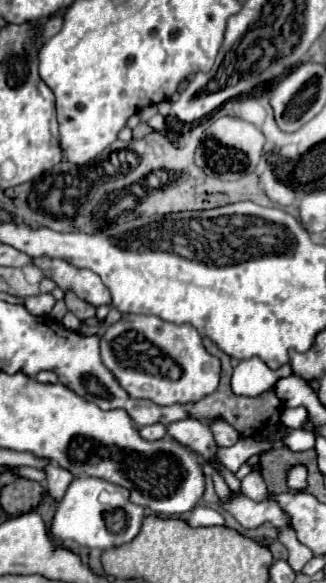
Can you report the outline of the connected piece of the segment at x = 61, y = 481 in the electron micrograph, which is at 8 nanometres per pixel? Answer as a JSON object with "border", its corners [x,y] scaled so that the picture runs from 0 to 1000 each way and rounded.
{"border":[[[160,794],[129,801],[129,808],[141,811],[141,839],[147,839],[147,846],[178,859],[196,849],[202,835],[215,832],[221,811],[209,811],[202,804],[184,804],[178,798],[160,798]]]}

